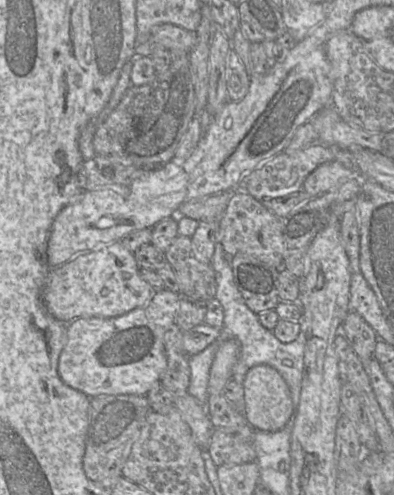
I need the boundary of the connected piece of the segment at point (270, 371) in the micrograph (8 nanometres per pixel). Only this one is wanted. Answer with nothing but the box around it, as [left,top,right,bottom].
[242,365,293,432]

